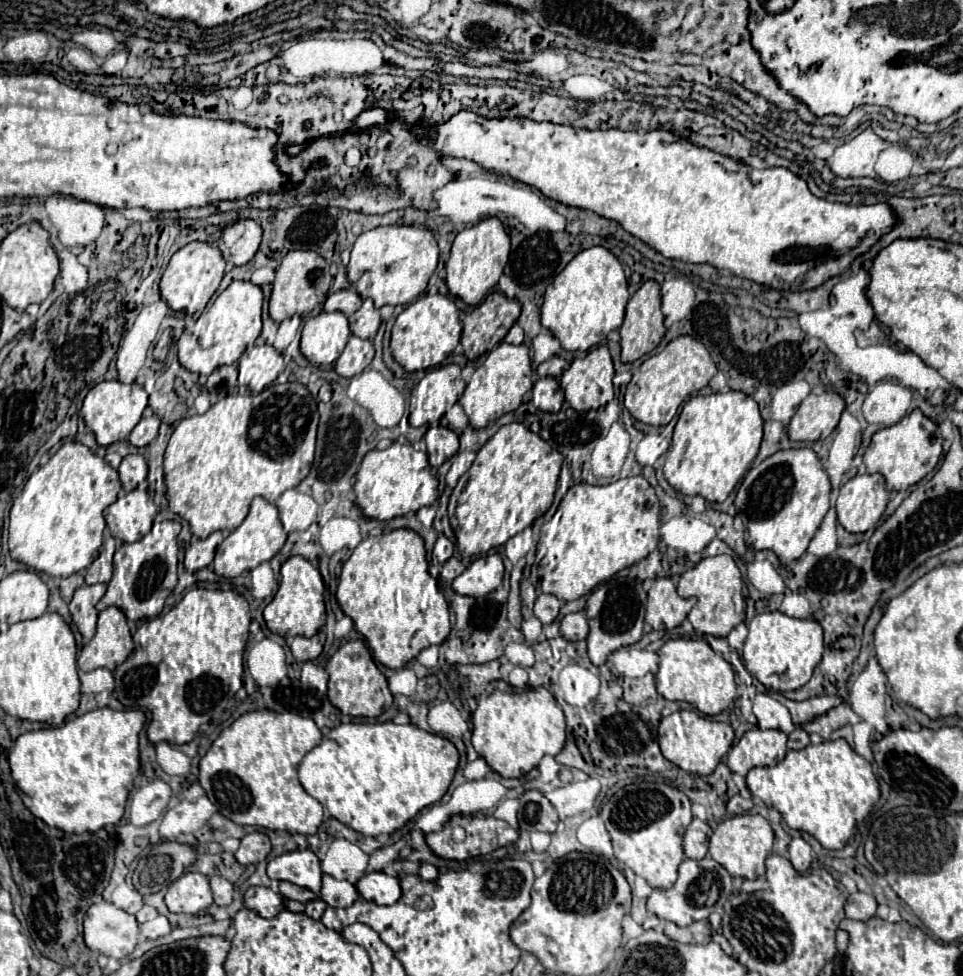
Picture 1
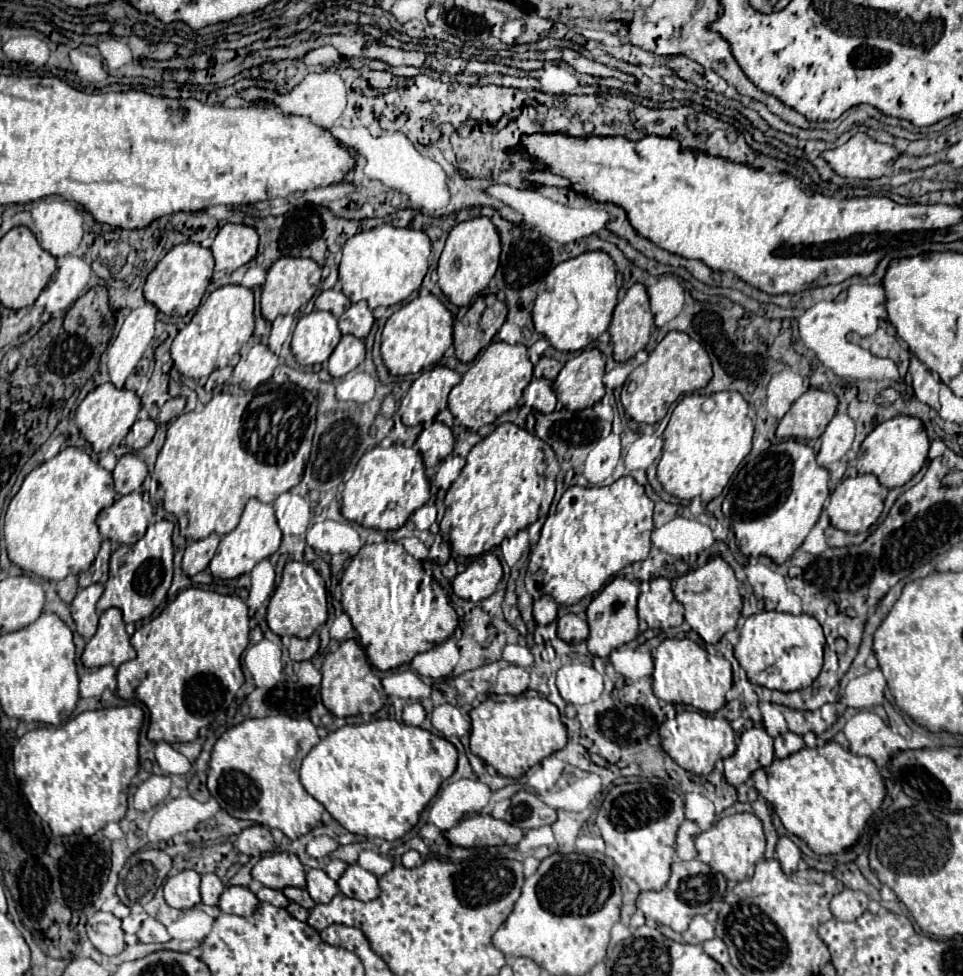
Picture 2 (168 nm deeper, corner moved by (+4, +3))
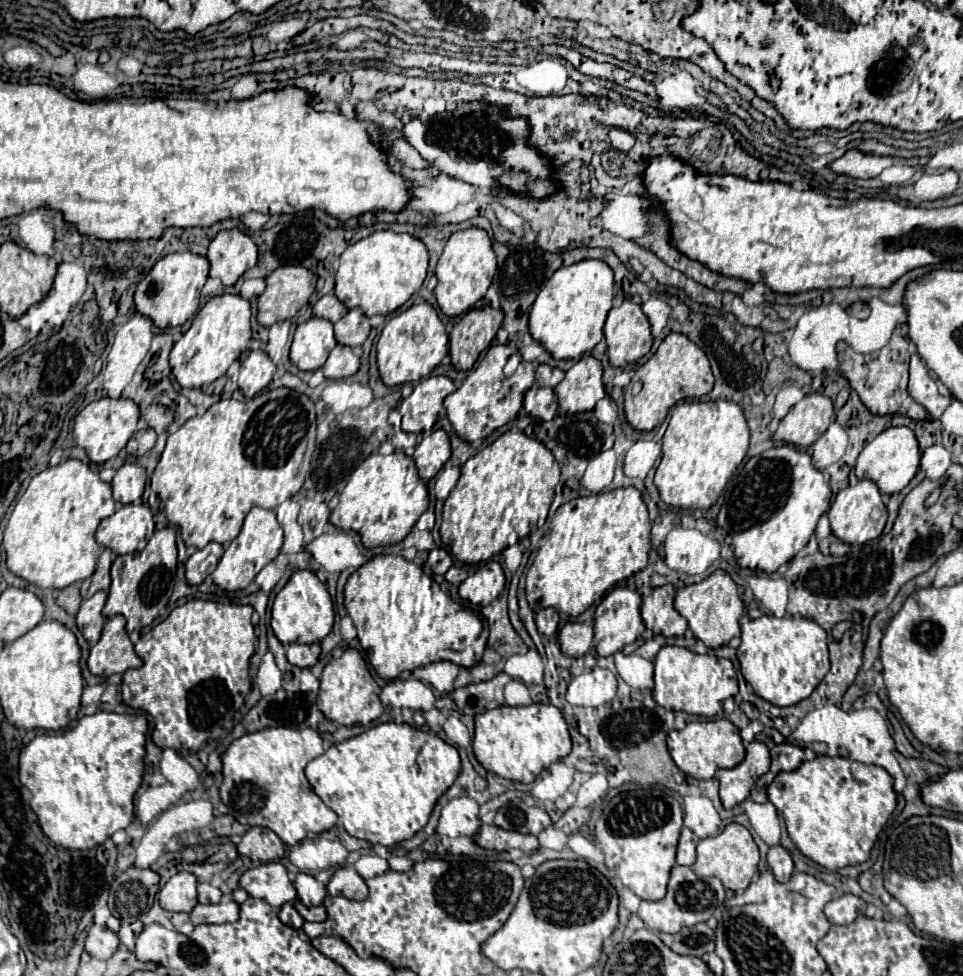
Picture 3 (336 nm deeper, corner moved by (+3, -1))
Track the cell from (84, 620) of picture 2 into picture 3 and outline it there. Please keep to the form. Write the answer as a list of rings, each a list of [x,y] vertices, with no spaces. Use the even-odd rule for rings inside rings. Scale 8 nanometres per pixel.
[[[97,592],[91,598],[83,600],[81,610],[77,614],[77,628],[89,644],[95,644],[101,638],[101,630],[105,624],[101,610],[105,606],[105,600],[107,600],[107,592]]]

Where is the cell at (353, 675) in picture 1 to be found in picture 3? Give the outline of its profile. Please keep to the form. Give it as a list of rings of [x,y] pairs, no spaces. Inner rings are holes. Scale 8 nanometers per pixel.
[[[353,648],[345,650],[339,658],[333,658],[321,674],[321,690],[317,698],[317,708],[323,712],[325,718],[343,726],[367,726],[369,722],[377,720],[383,714],[383,706],[379,700],[379,686],[369,674],[369,668],[361,654]]]

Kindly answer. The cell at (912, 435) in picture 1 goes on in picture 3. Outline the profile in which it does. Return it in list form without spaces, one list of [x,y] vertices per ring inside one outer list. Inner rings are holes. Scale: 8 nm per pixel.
[[[893,426],[893,428],[883,430],[873,442],[869,442],[861,450],[855,464],[855,474],[859,480],[865,480],[865,478],[873,480],[881,494],[897,494],[917,474],[919,460],[921,460],[921,450],[919,450],[919,442],[913,430],[909,430],[907,426]]]

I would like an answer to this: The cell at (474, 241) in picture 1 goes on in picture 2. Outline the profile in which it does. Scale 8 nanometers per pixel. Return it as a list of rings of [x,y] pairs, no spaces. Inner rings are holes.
[[[488,216],[460,222],[448,234],[444,252],[438,262],[438,286],[444,296],[456,306],[468,306],[472,298],[488,286],[500,262],[500,234]],[[458,262],[458,268],[454,264]]]

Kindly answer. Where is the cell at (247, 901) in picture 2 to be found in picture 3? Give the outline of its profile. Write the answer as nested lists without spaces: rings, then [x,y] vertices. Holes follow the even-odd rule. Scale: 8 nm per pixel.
[[[233,900],[229,902],[219,902],[219,904],[197,904],[191,912],[189,918],[195,926],[199,924],[225,924],[225,922],[235,922],[239,918],[239,904]]]

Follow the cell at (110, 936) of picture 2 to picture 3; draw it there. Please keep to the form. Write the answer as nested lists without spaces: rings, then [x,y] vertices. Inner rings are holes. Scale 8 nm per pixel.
[[[91,926],[87,940],[85,940],[85,950],[99,960],[107,960],[115,954],[119,948],[119,938],[113,934],[107,926]]]

